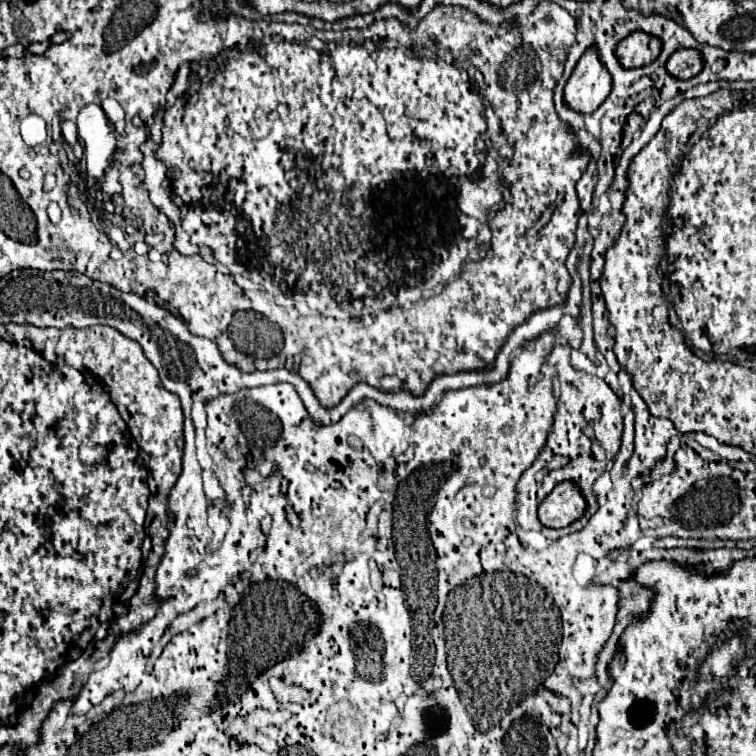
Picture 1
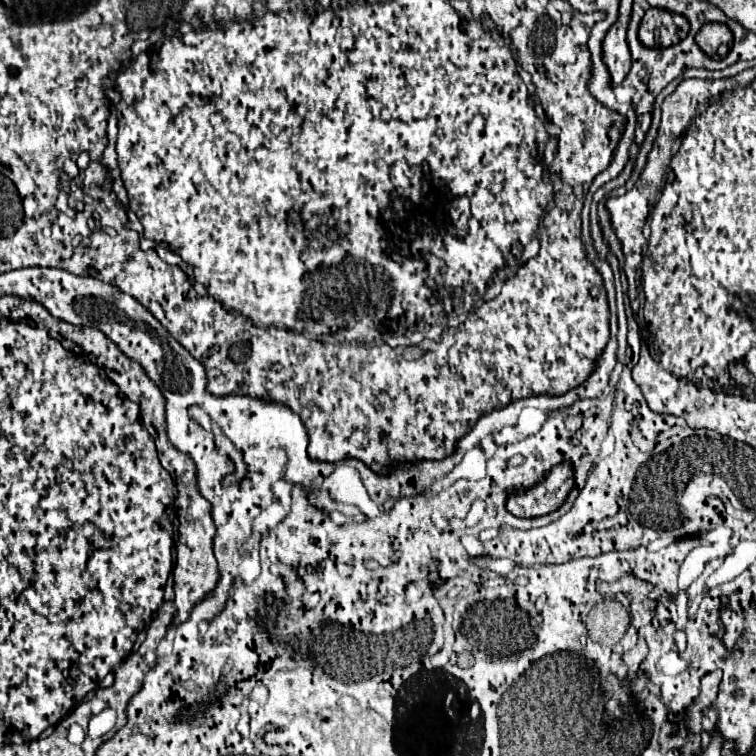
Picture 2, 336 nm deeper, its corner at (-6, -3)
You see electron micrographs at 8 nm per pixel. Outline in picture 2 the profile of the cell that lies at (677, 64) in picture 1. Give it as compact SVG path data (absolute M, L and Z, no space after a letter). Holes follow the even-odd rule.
M708 22L700 28L700 32L696 34L696 44L710 56L716 58L718 56L718 46L720 44L732 44L734 36L730 32L730 28L726 24L720 22Z

